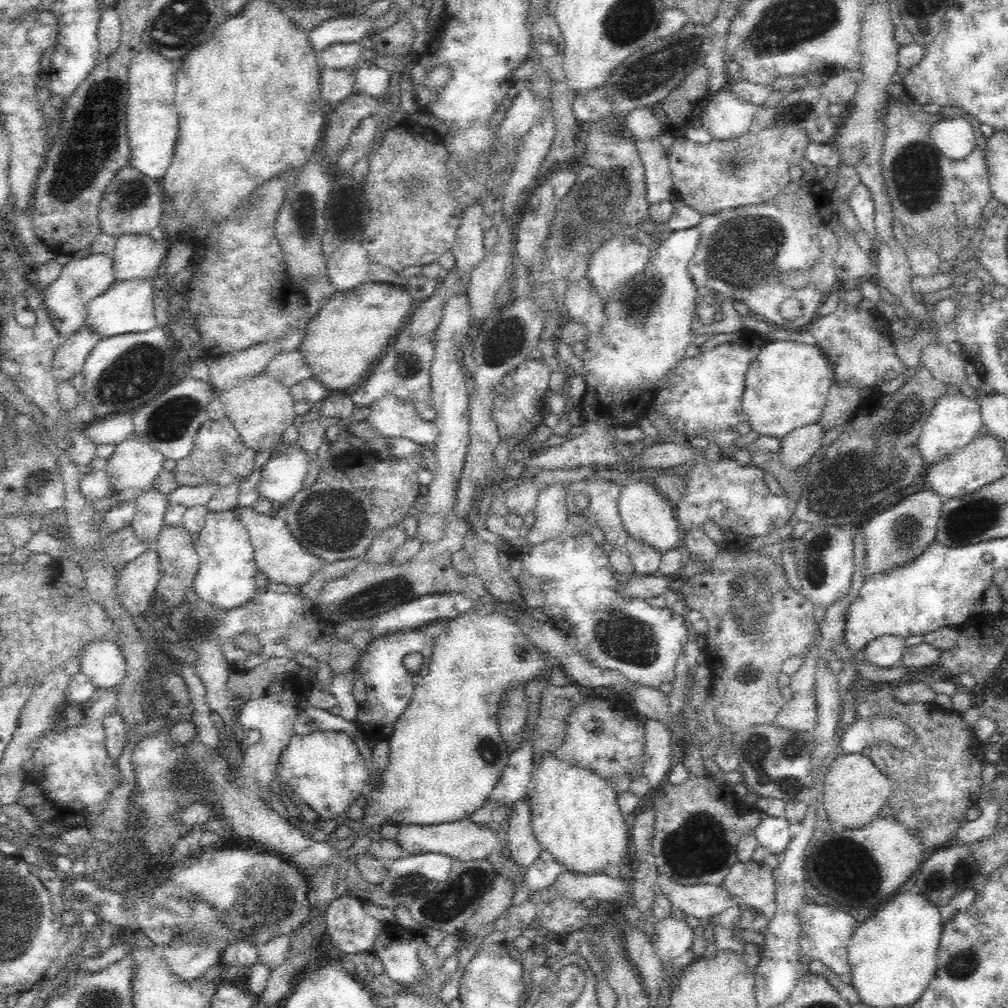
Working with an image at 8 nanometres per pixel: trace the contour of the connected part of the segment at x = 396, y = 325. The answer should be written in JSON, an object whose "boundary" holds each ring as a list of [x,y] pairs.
{"boundary":[[[370,282],[362,284],[360,288],[354,288],[352,292],[334,292],[326,304],[320,308],[320,312],[306,324],[304,328],[304,340],[300,344],[300,354],[304,356],[304,364],[308,364],[308,370],[312,372],[312,378],[316,378],[324,388],[332,392],[348,390],[356,382],[362,382],[360,378],[366,374],[368,366],[374,366],[372,362],[378,358],[376,352],[388,350],[388,340],[398,334],[412,316],[412,298],[406,292],[404,282],[384,284],[384,282]]]}

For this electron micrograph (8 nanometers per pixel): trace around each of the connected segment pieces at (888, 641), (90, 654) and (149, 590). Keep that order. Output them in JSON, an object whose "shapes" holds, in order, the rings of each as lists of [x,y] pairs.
{"shapes":[[[[892,634],[872,640],[872,644],[864,648],[866,662],[874,664],[874,666],[882,666],[882,668],[898,666],[902,660],[902,654],[906,650],[904,642],[906,642],[906,638],[892,636]]],[[[98,640],[86,648],[82,654],[80,662],[80,672],[88,676],[88,680],[98,688],[98,690],[110,690],[118,688],[124,684],[128,664],[126,656],[120,646],[108,642],[108,640]]],[[[156,550],[140,554],[118,572],[114,592],[128,614],[134,618],[142,616],[142,612],[150,606],[152,596],[156,596],[156,584],[160,576],[160,560]]]]}

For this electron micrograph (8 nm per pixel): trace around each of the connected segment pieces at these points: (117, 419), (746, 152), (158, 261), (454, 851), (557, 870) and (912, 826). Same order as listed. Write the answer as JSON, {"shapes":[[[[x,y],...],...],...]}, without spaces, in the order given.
{"shapes":[[[[110,416],[104,420],[96,420],[82,428],[84,436],[90,438],[92,444],[122,444],[128,438],[134,438],[134,416]]],[[[794,126],[766,128],[756,134],[746,132],[734,140],[712,140],[708,144],[694,144],[686,136],[676,136],[674,146],[668,148],[674,196],[698,210],[702,216],[710,216],[726,208],[764,204],[792,182],[788,170],[802,164],[804,148],[810,144],[804,134],[804,130]]],[[[120,236],[116,240],[112,262],[116,282],[152,280],[160,276],[160,266],[168,254],[160,242],[150,236]]],[[[458,820],[458,822],[448,822],[448,824],[436,824],[436,826],[406,826],[400,824],[398,826],[398,846],[406,852],[410,852],[412,856],[420,856],[420,854],[444,854],[452,860],[462,860],[462,862],[470,862],[470,860],[486,860],[488,854],[492,854],[494,850],[502,850],[506,846],[506,842],[500,842],[498,834],[492,832],[490,828],[482,828],[478,824],[474,824],[472,820]]],[[[542,852],[542,856],[534,864],[524,868],[524,880],[516,888],[512,904],[522,904],[530,898],[530,894],[550,888],[556,882],[556,878],[562,874],[562,870],[564,870],[564,866],[560,862],[556,862],[556,858],[552,858],[552,854]]],[[[888,684],[888,688],[876,688],[870,686],[872,690],[866,692],[858,704],[856,704],[856,718],[866,718],[866,716],[874,716],[874,714],[884,714],[884,716],[892,716],[902,720],[904,724],[908,724],[916,736],[918,742],[910,748],[910,750],[896,750],[894,746],[886,744],[886,742],[876,742],[870,746],[870,760],[872,764],[884,772],[884,776],[892,782],[892,796],[888,798],[888,806],[892,808],[892,816],[910,832],[914,834],[920,844],[926,848],[932,846],[942,846],[948,840],[956,840],[956,832],[962,824],[968,824],[968,808],[976,806],[982,794],[982,764],[986,762],[984,758],[984,744],[976,738],[974,730],[966,726],[962,714],[958,714],[956,710],[944,710],[942,706],[938,706],[936,702],[930,704],[922,704],[922,702],[896,702],[896,698],[892,696],[892,688],[896,688],[898,684]]]]}

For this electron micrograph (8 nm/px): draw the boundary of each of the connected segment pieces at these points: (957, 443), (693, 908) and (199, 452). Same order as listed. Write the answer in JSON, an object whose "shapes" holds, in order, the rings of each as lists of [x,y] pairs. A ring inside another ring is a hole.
{"shapes":[[[[960,392],[956,396],[942,396],[936,402],[932,416],[928,416],[928,420],[920,432],[920,438],[918,438],[918,450],[920,450],[926,466],[938,466],[940,462],[946,462],[948,458],[958,454],[964,446],[968,446],[976,436],[980,436],[984,432],[980,396],[982,394],[978,394],[976,398],[970,398]]],[[[658,876],[654,892],[664,894],[670,900],[670,906],[686,912],[686,918],[716,918],[728,908],[742,908],[740,900],[728,894],[724,886],[718,884],[678,884],[672,878]]],[[[228,418],[206,420],[194,438],[192,452],[176,462],[174,478],[180,486],[228,486],[242,484],[254,472],[256,452],[246,448]]]]}

